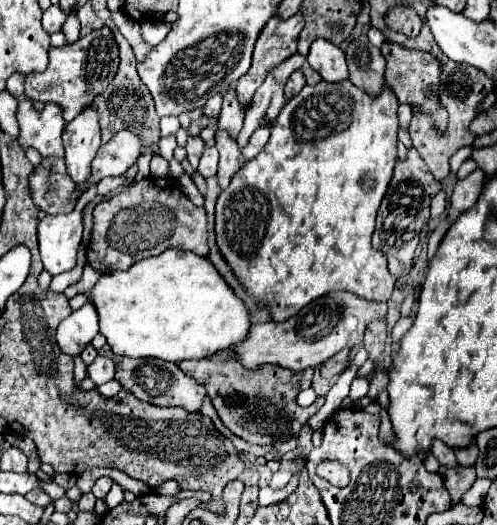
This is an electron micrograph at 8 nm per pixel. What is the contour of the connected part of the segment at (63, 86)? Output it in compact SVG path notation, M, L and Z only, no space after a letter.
M108 26L92 30L90 34L78 38L74 44L50 48L50 64L44 72L32 72L26 76L26 96L40 102L54 102L64 108L64 120L74 120L94 98L104 92L104 88L116 76L116 68L120 64L118 44Z

